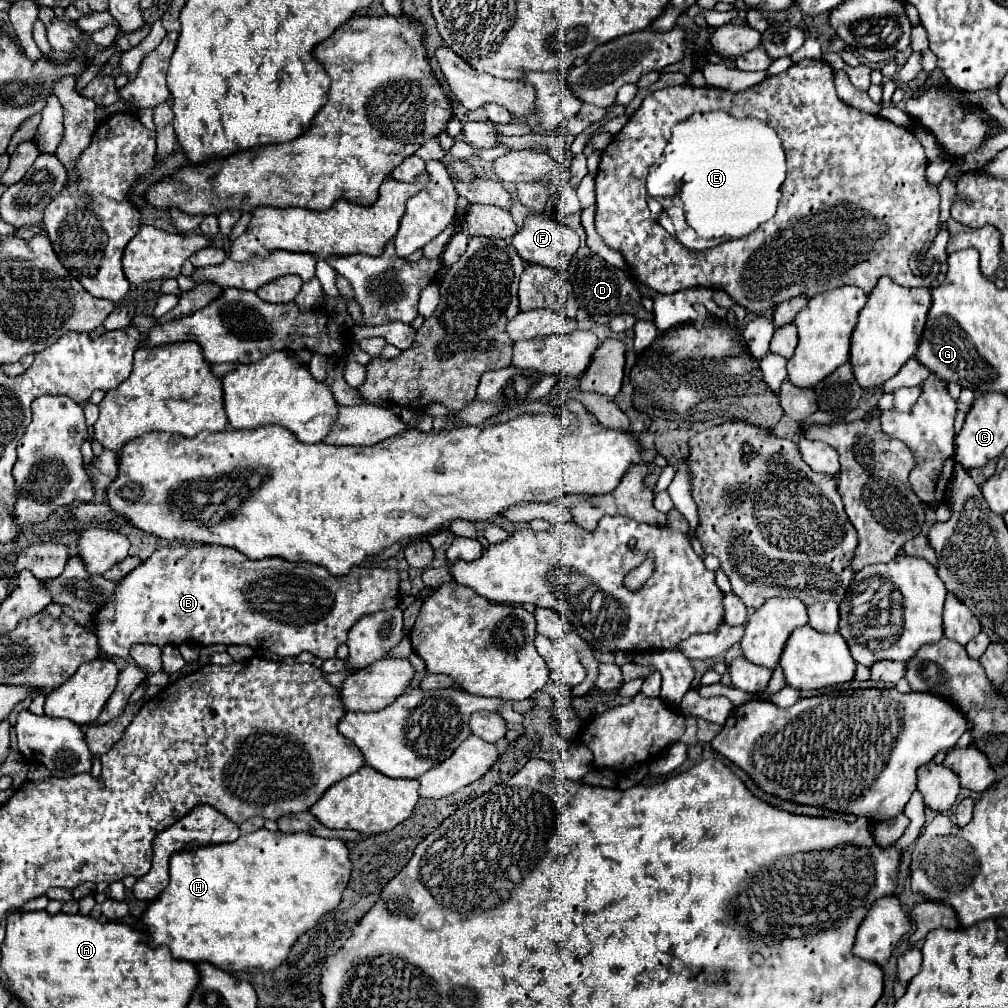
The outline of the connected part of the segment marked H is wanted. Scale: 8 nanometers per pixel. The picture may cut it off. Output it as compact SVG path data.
M259 829L251 835L241 835L233 843L205 845L173 853L169 885L149 903L147 911L141 915L141 923L147 939L155 945L169 947L175 959L191 963L207 961L227 973L251 969L271 971L287 959L291 945L309 931L323 913L329 913L339 905L349 875L349 849L341 839Z

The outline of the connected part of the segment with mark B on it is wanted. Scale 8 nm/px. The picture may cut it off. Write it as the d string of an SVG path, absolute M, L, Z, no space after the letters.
M203 543L203 545L169 545L169 547L161 547L157 549L147 561L143 561L137 569L133 569L127 577L123 577L119 581L119 587L117 587L117 593L113 595L111 603L105 605L99 613L97 613L97 627L93 629L99 637L99 647L101 651L105 651L107 655L111 657L127 657L129 655L129 649L131 645L135 643L151 643L151 645L159 645L159 647L165 647L165 645L179 645L183 641L195 641L195 643L201 643L201 645L213 645L213 643L225 643L225 645L251 645L255 647L255 641L257 637L263 639L263 647L267 647L269 651L277 653L277 655L293 655L297 657L299 653L307 651L319 659L331 659L335 657L335 651L339 645L343 645L347 641L347 633L349 629L365 615L371 615L371 613L379 613L379 611L385 611L385 609L393 609L399 605L399 571L395 569L381 569L381 567L373 567L373 569L367 569L367 567L353 567L351 573L343 575L341 579L335 579L327 573L327 569L319 567L319 565L307 565L307 567L301 567L303 563L291 563L291 561L285 561L285 559L279 559L279 557L267 557L267 559L259 559L259 561L251 561L251 559L245 559L243 553L239 553L237 549L233 547L219 547L219 545L209 545L209 543Z

